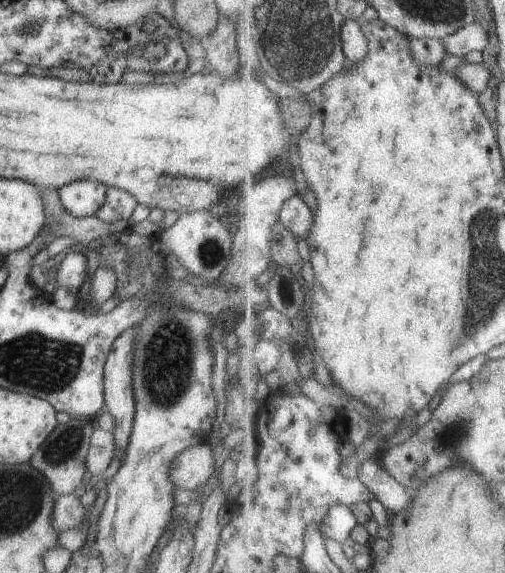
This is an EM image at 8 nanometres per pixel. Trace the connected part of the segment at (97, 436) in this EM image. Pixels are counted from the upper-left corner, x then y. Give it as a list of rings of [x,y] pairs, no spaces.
[[[97,428],[90,435],[90,446],[84,459],[85,469],[96,479],[103,475],[114,451],[113,434]]]

